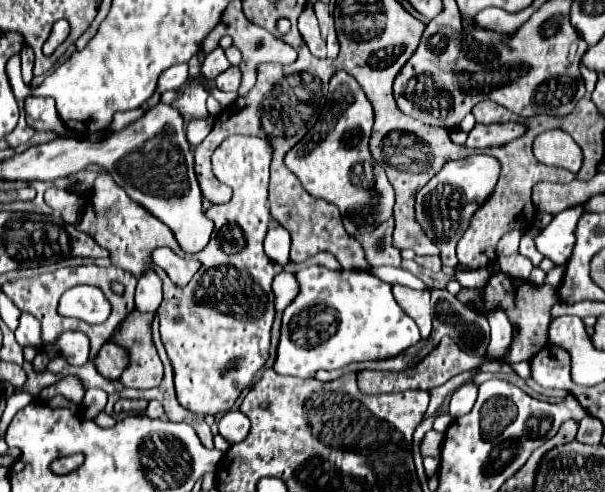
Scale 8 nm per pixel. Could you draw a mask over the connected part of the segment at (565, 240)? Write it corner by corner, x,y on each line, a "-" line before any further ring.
582,205
558,213
544,229
534,235
536,249
556,265
564,265
576,245
576,225
582,213

